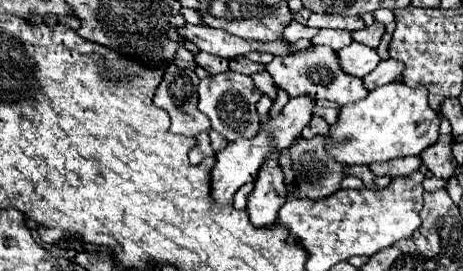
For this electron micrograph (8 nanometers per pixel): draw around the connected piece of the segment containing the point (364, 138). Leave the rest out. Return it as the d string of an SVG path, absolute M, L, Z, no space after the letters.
M395 81L389 85L375 87L369 91L369 95L355 105L345 105L341 107L339 121L329 129L329 141L333 141L327 149L329 153L345 163L345 165L371 165L377 161L389 161L395 157L405 157L405 155L421 155L433 141L439 137L439 113L429 107L427 101L427 89L423 85L419 87L409 87L403 81Z

